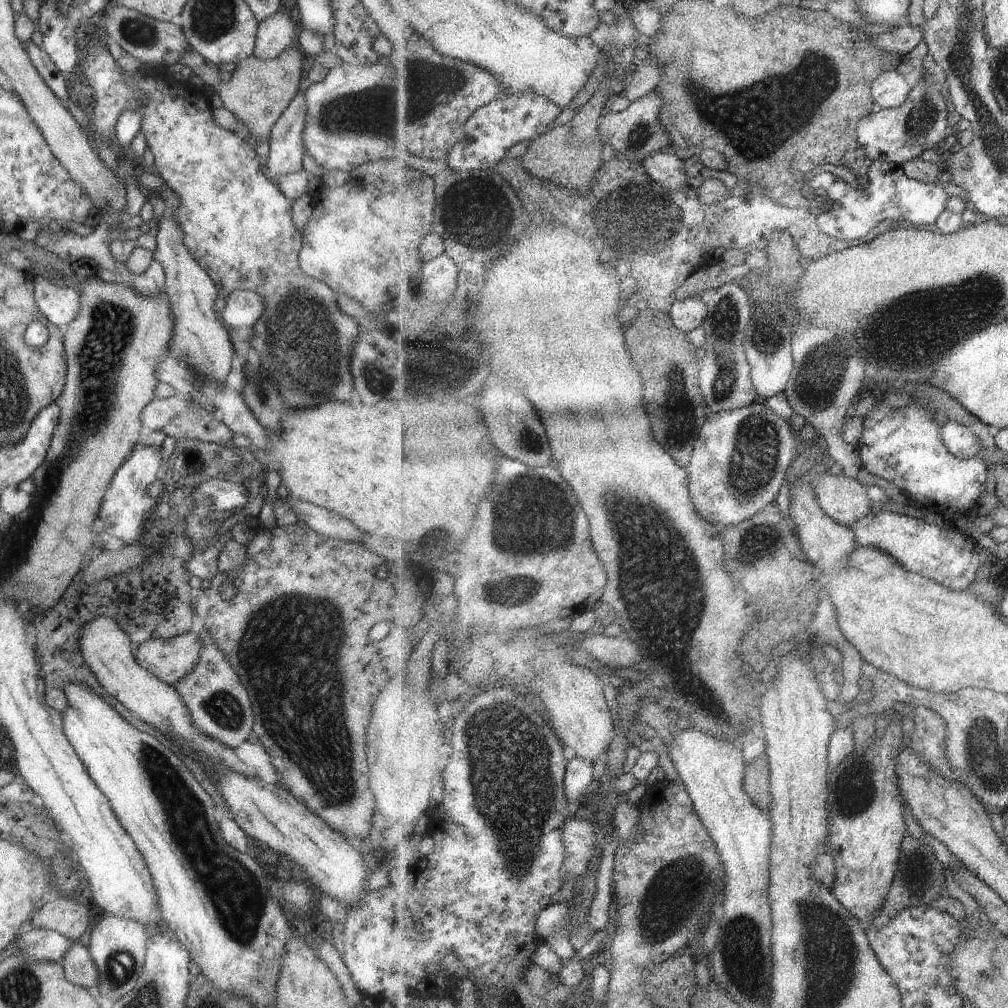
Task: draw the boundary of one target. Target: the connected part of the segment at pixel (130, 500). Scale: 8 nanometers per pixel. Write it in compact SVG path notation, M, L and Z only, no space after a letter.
M137 442L130 455L122 462L122 465L114 472L110 483L102 496L101 516L107 522L105 532L113 536L113 540L123 540L125 545L137 542L143 530L144 520L153 511L159 500L151 498L145 489L162 474L161 454L155 446L142 445Z

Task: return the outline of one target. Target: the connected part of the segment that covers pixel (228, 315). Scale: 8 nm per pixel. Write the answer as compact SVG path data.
M235 289L229 292L221 316L221 324L227 324L233 328L245 328L251 326L264 309L264 298L256 292L247 289Z

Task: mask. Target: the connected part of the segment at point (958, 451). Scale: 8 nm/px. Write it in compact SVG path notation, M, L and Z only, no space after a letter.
M948 421L940 428L942 441L946 447L960 459L972 459L982 456L982 442L979 437L964 424Z

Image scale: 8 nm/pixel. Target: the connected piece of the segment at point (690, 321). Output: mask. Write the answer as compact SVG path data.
M691 296L682 301L674 301L669 307L669 314L674 320L674 325L683 332L691 332L705 323L707 306L699 297Z

